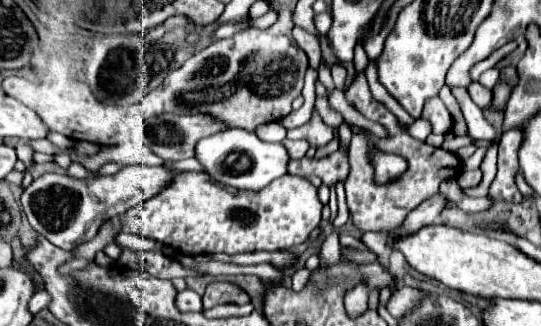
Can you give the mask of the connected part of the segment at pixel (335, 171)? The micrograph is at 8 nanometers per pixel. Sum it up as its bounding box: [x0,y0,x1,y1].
[288,121,352,187]

